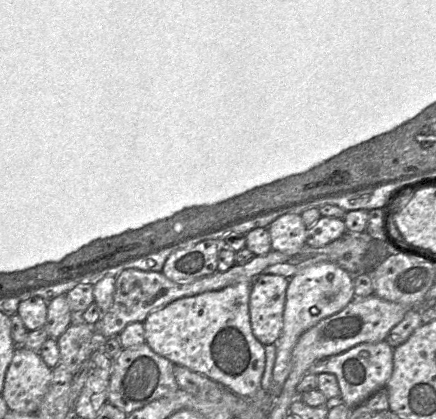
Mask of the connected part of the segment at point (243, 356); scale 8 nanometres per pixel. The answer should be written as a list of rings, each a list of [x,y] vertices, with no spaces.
[[[240,282],[220,290],[177,299],[152,311],[145,321],[145,343],[174,365],[203,374],[242,396],[254,396],[261,387],[265,368],[265,346],[252,333],[249,297],[254,282]]]

